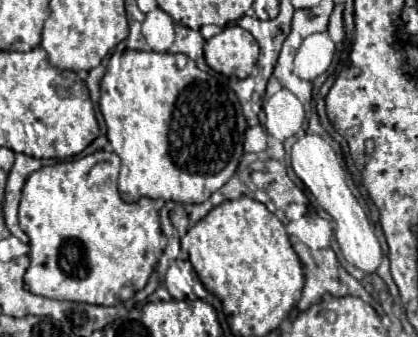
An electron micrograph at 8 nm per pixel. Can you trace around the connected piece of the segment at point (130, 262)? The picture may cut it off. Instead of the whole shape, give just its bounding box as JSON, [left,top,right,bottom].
[19,150,163,306]

